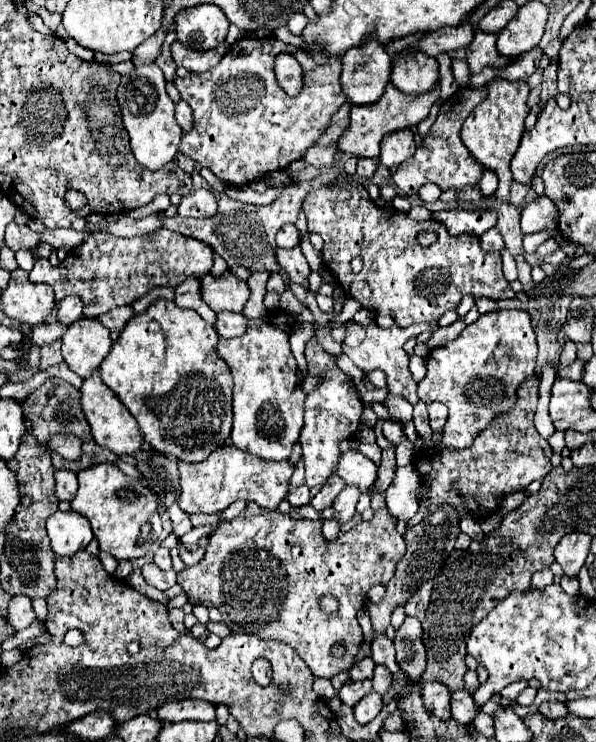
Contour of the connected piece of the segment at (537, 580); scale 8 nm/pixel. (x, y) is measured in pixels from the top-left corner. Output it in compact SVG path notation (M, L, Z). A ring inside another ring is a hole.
M541 570L541 572L533 574L533 580L531 580L533 588L545 588L549 584L553 584L553 572L551 570Z

